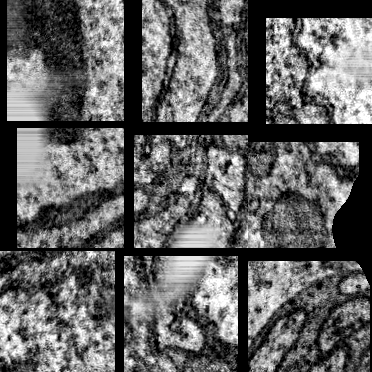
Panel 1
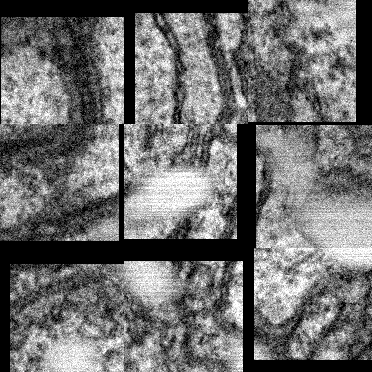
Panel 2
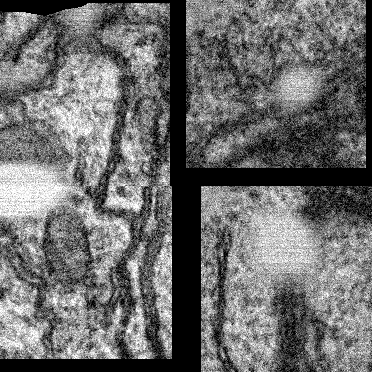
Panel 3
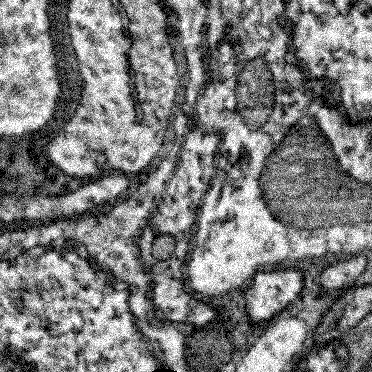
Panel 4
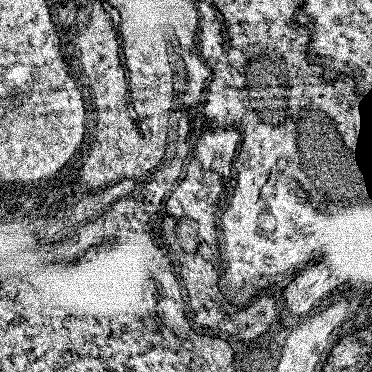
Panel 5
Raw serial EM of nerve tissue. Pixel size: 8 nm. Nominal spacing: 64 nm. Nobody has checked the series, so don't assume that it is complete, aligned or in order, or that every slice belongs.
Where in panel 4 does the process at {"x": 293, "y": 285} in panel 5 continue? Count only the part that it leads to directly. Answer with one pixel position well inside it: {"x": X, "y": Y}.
{"x": 273, "y": 290}

